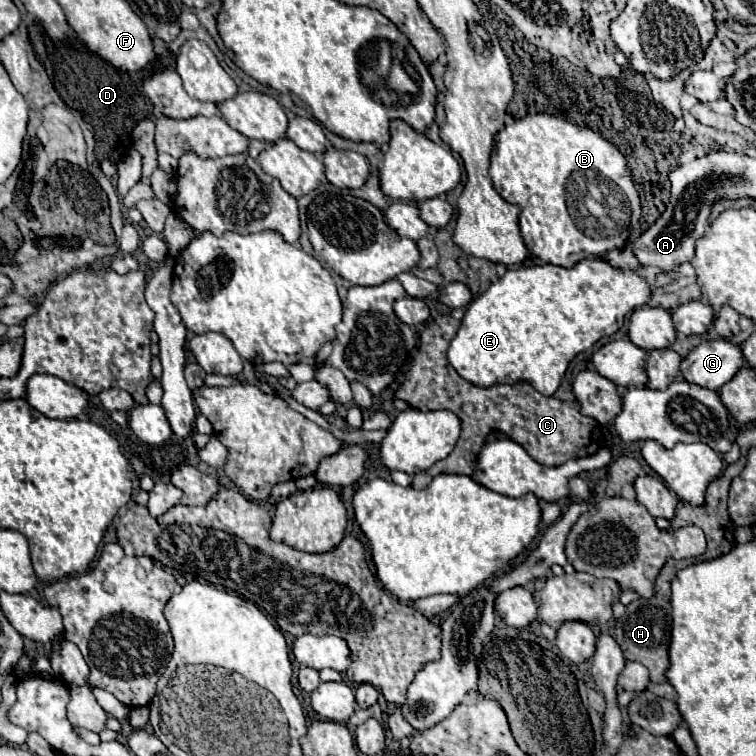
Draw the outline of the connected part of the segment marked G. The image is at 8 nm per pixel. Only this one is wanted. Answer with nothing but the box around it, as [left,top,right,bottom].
[681,339,743,391]

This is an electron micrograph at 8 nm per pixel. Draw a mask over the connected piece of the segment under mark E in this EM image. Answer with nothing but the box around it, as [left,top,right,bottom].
[449,257,653,395]

